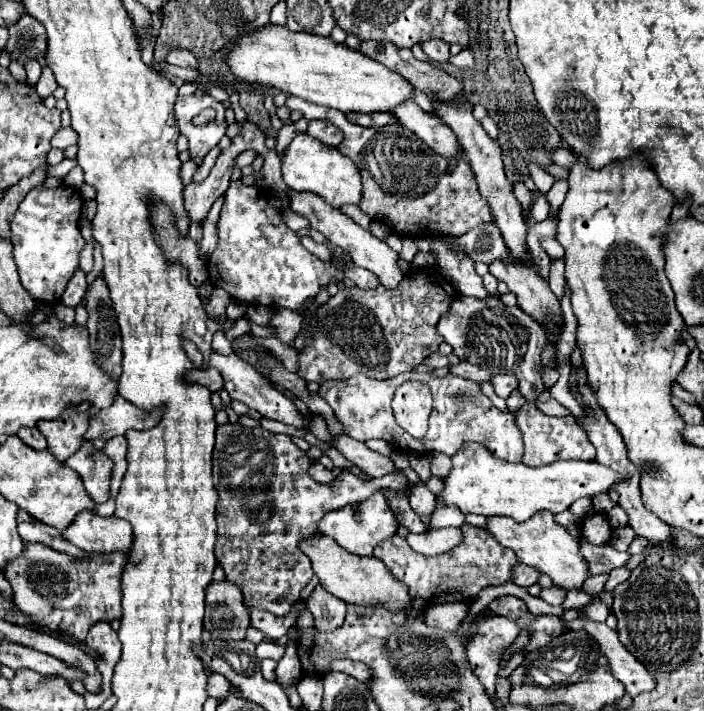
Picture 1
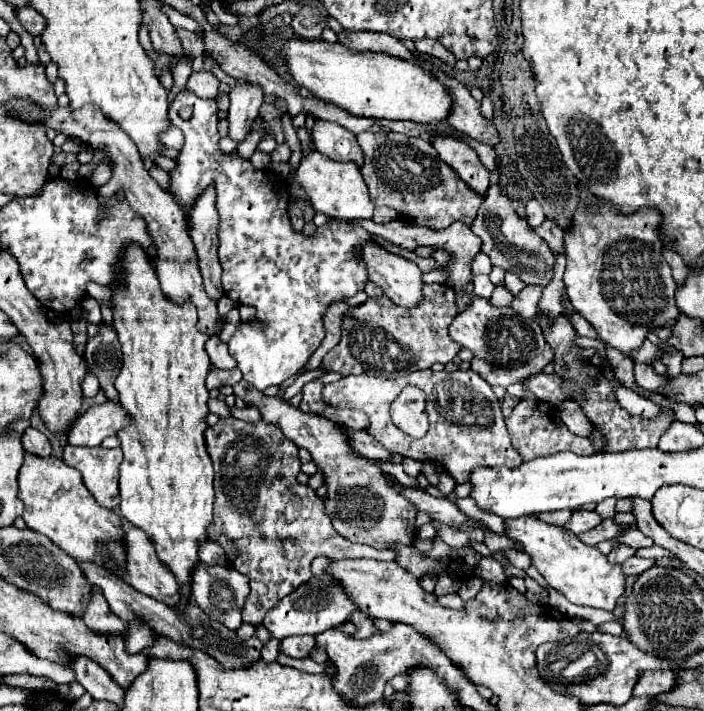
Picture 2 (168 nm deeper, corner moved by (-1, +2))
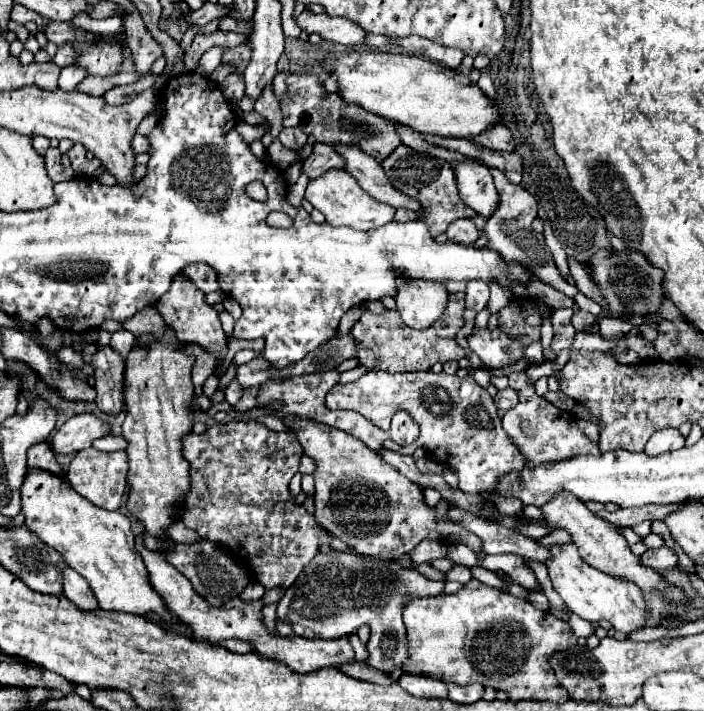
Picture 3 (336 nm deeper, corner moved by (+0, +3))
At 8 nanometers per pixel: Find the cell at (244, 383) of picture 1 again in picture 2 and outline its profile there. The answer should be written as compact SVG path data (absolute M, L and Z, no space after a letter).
M246 380L234 386L234 394L244 402L258 406L260 414L266 422L278 426L288 440L292 440L298 448L306 448L312 454L312 460L318 466L318 472L324 476L324 484L328 488L324 510L330 514L334 530L350 540L368 544L376 550L386 550L392 544L400 542L412 546L416 538L416 506L402 496L402 486L390 478L374 460L362 458L348 442L346 434L338 424L318 418L316 414L302 414L302 410L290 406L286 400L276 396L264 396L260 390L254 390Z

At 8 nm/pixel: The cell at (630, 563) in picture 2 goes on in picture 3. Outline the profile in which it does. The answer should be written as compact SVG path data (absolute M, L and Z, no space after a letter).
M659 547L659 549L647 549L641 557L641 563L645 567L651 567L655 571L663 569L673 569L677 565L677 555L669 547Z

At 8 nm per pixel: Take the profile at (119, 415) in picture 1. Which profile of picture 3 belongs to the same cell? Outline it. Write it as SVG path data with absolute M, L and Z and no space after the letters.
M81 413L81 415L73 415L63 423L63 427L59 427L51 445L53 445L53 451L61 455L77 453L77 451L89 449L95 439L109 435L109 431L111 431L111 425L99 419L97 415Z

